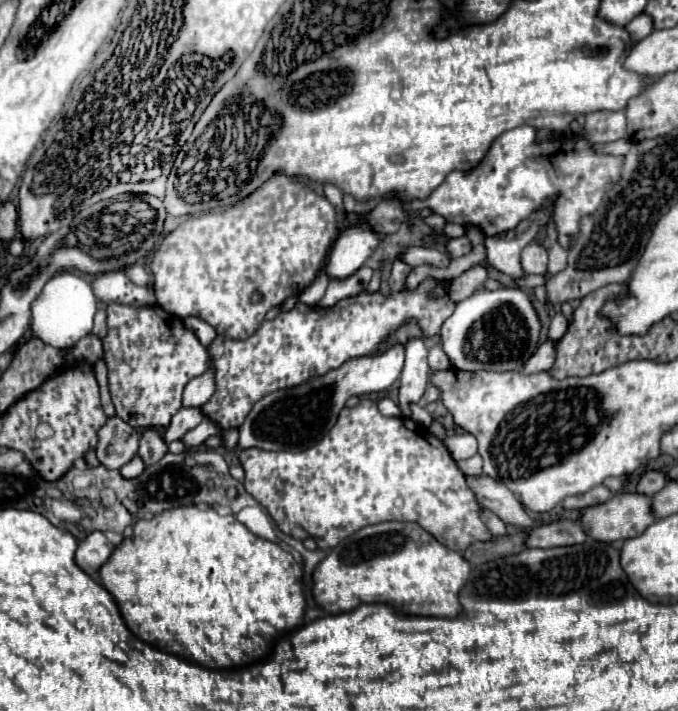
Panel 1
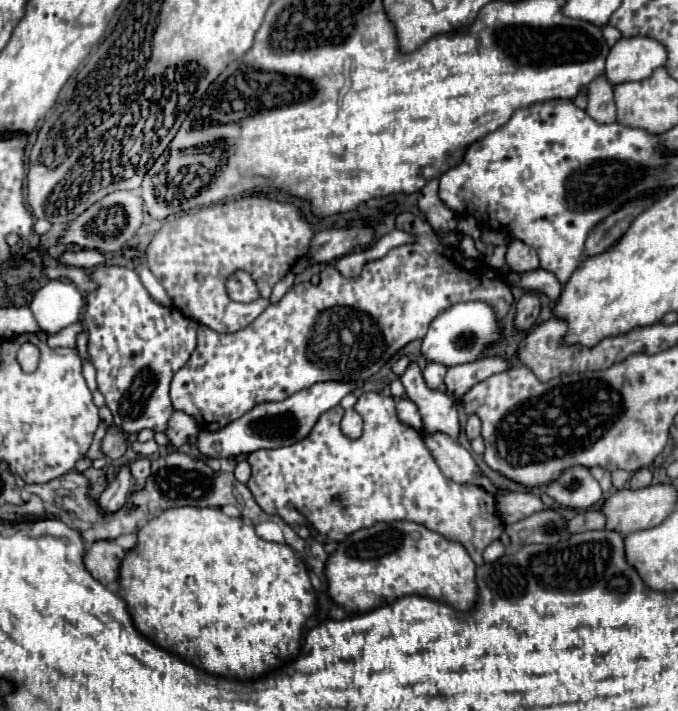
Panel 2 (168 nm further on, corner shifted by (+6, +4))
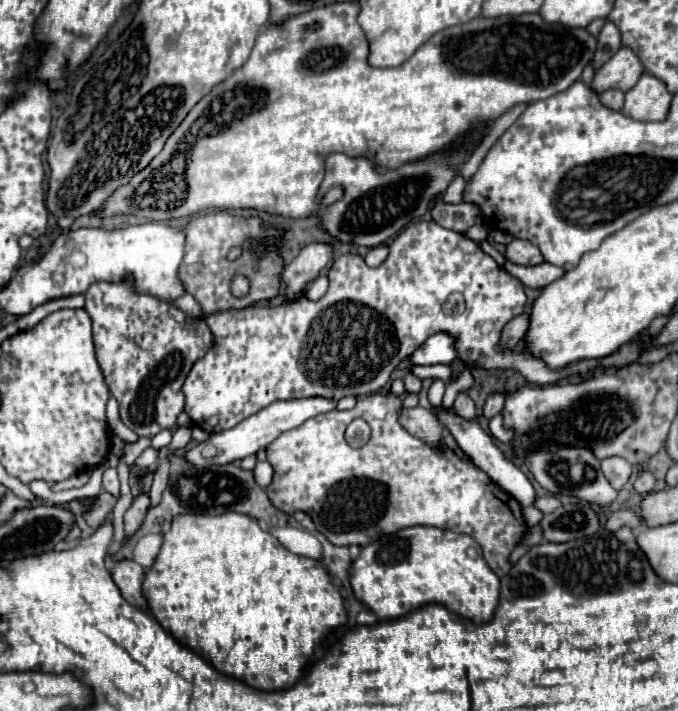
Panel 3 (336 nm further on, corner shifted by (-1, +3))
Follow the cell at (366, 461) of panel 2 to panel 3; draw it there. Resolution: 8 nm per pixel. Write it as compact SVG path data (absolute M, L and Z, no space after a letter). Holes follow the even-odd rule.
M369 394L357 400L351 410L331 410L307 420L303 426L285 432L267 446L267 462L273 466L273 482L265 488L271 504L285 514L305 512L327 540L335 546L365 546L379 534L391 534L409 526L435 526L469 534L483 550L483 558L497 576L505 576L511 568L509 554L521 542L525 520L521 506L507 496L483 470L471 462L463 462L453 450L437 452L419 438L411 436L399 424L401 398L395 394ZM353 418L363 418L371 426L371 440L363 448L351 448L343 434Z

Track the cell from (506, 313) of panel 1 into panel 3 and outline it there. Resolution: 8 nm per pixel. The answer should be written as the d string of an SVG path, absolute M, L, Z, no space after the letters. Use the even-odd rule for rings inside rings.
M437 332L433 334L425 344L421 344L411 360L413 364L423 364L423 366L435 366L435 364L451 364L459 358L457 348L455 348L455 336L449 332Z

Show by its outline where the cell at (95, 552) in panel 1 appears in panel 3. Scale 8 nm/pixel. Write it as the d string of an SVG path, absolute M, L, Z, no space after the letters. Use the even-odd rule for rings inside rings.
M129 558L117 560L113 564L113 570L111 570L111 578L117 584L117 588L121 590L121 596L129 604L133 604L133 606L137 606L141 610L147 610L147 602L145 602L145 598L141 594L143 574L145 574L145 570L135 560L129 560Z

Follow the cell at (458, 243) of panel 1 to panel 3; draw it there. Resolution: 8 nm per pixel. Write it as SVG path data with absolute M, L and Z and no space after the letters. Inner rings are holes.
M385 244L375 246L375 248L371 248L371 250L367 252L367 256L365 256L365 264L367 264L367 266L379 266L379 264L387 258L387 254L389 254L389 248L387 248Z

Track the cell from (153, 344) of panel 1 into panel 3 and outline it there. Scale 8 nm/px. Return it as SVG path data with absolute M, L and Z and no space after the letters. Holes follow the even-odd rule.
M125 276L119 282L91 284L85 292L85 310L93 320L93 342L97 362L101 366L109 392L119 402L119 414L123 424L139 436L149 438L153 438L165 428L173 428L177 424L177 416L183 410L183 380L189 374L193 362L203 358L213 342L205 318L191 318L175 306L171 308L171 304L165 300L159 300L149 294L139 294L131 276Z

